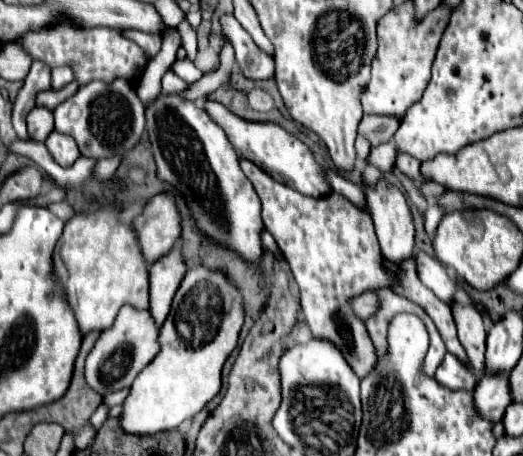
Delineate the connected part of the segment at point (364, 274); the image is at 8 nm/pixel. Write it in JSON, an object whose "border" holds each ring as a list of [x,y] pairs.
{"border":[[[240,160],[240,168],[254,184],[254,190],[262,202],[262,222],[274,236],[300,288],[300,306],[312,336],[334,342],[358,378],[364,378],[376,362],[376,348],[368,336],[368,330],[350,306],[350,300],[366,290],[390,288],[394,294],[406,296],[410,302],[422,306],[440,330],[448,352],[452,352],[462,362],[468,362],[466,352],[456,336],[452,310],[448,304],[434,298],[434,294],[422,286],[422,282],[418,282],[414,254],[398,262],[400,272],[396,272],[396,276],[390,278],[386,274],[382,252],[374,234],[374,224],[366,210],[354,206],[346,196],[336,192],[318,200],[298,194],[296,190],[290,190],[288,186],[282,186],[270,178],[266,172],[262,172],[262,168],[248,160]]]}

